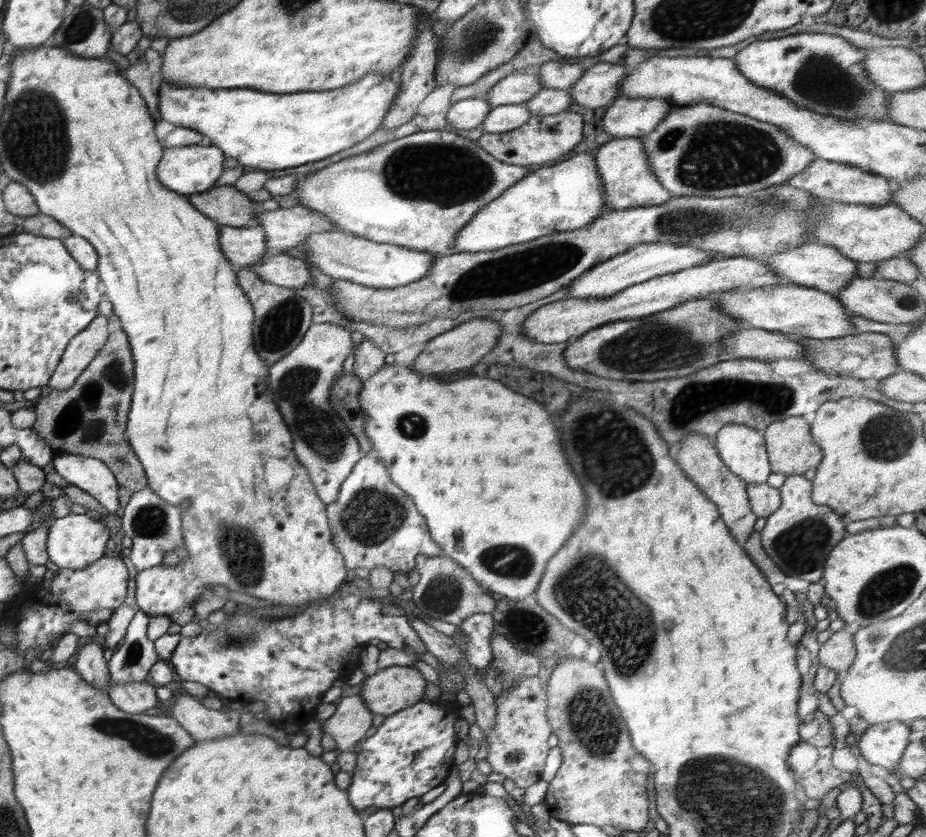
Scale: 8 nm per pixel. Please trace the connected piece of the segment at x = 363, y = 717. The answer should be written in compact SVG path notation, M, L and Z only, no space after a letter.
M358 694L340 700L330 718L322 721L316 719L322 730L334 738L341 751L349 751L359 740L363 740L372 720L372 712L363 704Z

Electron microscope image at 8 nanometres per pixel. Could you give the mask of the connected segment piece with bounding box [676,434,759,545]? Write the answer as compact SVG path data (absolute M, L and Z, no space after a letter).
M690 434L686 440L681 440L676 462L685 476L697 485L697 488L708 497L708 500L716 504L722 520L737 542L740 542L741 545L746 542L754 534L754 524L759 516L756 516L750 508L747 484L722 463L713 444L704 436Z

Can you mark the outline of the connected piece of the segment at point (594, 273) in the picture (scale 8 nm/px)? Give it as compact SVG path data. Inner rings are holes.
M666 241L634 245L626 253L618 253L618 255L594 265L576 277L569 284L566 298L582 298L584 300L586 298L592 298L592 300L610 298L610 296L615 296L618 292L625 291L626 288L630 288L634 284L642 284L650 278L674 274L674 272L680 272L684 268L692 268L692 266L702 266L702 264L708 264L712 260L720 260L723 257L726 256L716 251L704 250L690 245L672 244Z

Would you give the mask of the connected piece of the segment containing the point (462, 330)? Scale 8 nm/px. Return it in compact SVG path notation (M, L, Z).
M474 318L469 322L464 322L453 330L448 330L428 341L428 345L422 349L422 352L414 359L410 367L422 376L440 378L442 374L464 370L464 368L470 368L474 364L480 365L481 358L491 352L496 345L500 329L502 329L502 326L498 322L492 322L488 318Z

